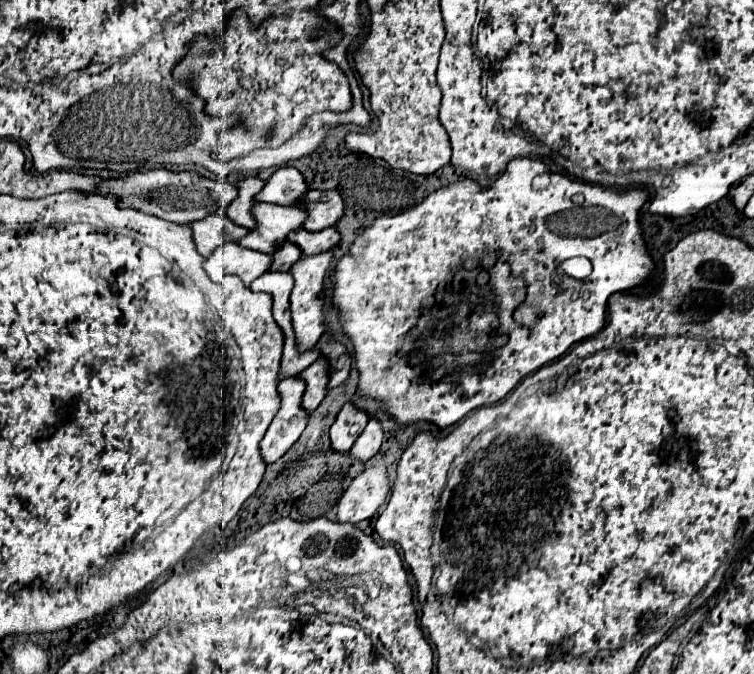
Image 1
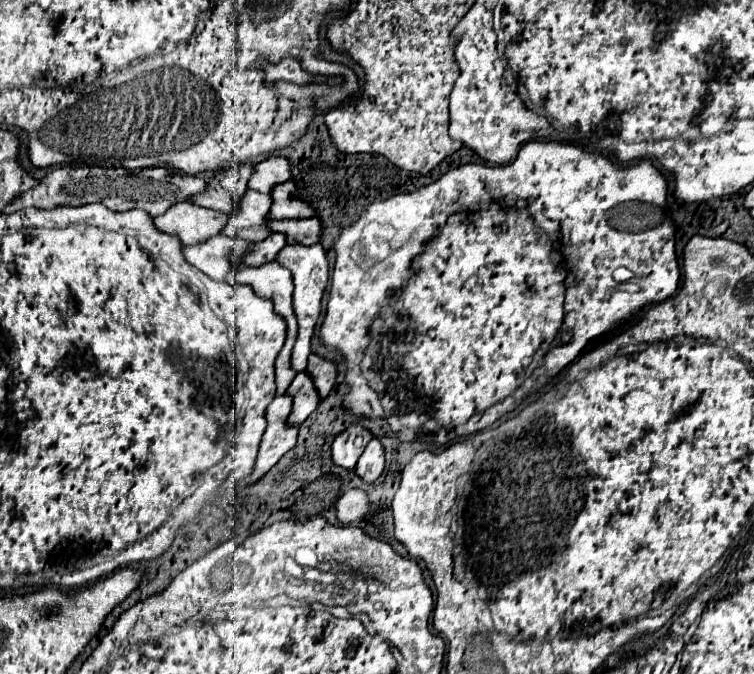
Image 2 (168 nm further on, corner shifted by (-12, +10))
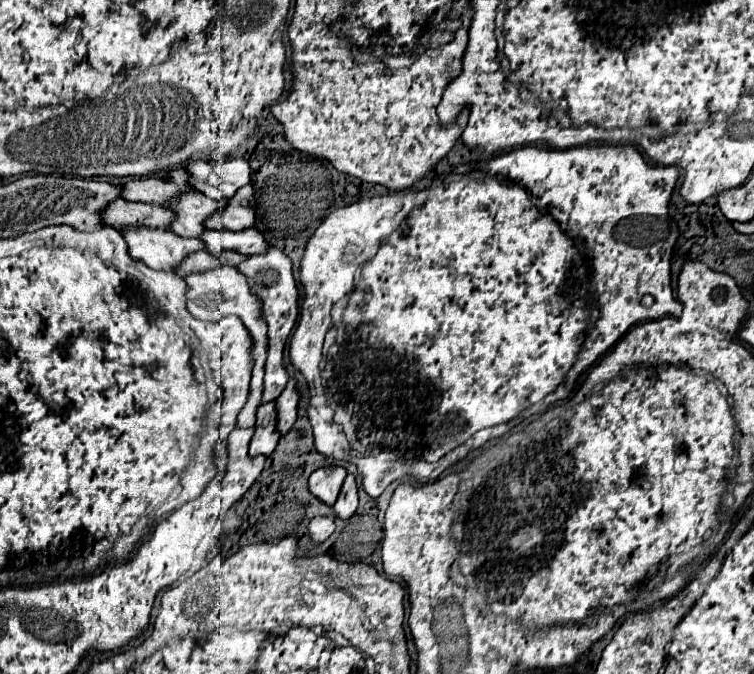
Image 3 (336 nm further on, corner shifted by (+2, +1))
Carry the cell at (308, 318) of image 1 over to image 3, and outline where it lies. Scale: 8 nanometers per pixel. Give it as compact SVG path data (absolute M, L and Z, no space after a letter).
M274 247L262 255L252 255L244 259L242 263L236 265L236 269L246 277L250 291L260 291L258 299L262 301L262 317L268 325L268 359L264 367L264 391L260 401L260 405L264 405L268 401L274 401L282 393L282 387L288 383L288 373L282 365L282 351L298 319L298 287L292 277L290 259L280 249L274 249Z

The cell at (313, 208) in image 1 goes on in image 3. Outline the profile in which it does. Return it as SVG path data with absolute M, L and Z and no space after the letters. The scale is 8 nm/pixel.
M250 185L238 189L238 193L226 201L224 207L214 211L210 219L206 219L206 229L230 229L242 231L254 225L254 189Z

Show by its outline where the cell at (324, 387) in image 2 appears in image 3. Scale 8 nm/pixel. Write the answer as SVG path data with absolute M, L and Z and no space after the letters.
M290 379L280 397L276 399L276 417L278 417L276 431L280 435L286 435L290 431L290 427L296 421L296 413L298 413L298 391L296 391L296 381Z

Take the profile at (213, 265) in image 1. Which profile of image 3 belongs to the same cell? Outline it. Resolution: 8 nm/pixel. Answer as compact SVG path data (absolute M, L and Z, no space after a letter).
M126 227L122 229L122 237L128 243L128 255L150 269L170 271L182 255L204 249L200 239L184 239L158 227Z

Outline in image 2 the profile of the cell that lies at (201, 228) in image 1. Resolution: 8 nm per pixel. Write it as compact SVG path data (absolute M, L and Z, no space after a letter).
M180 202L180 206L172 206L168 214L156 216L156 228L166 234L178 234L184 246L202 244L208 238L220 234L228 224L226 212L216 212L192 202Z

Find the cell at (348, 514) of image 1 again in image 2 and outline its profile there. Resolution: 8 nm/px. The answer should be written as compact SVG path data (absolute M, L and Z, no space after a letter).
M360 488L344 492L338 500L338 520L342 524L356 522L356 520L364 518L368 512L370 512L370 498Z

